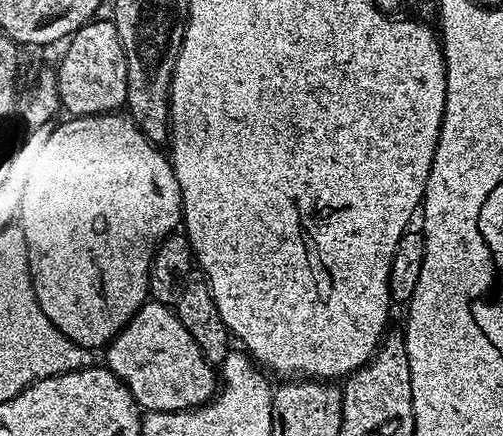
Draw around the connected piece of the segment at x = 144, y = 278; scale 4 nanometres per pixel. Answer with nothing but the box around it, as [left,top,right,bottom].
[18,112,184,348]

